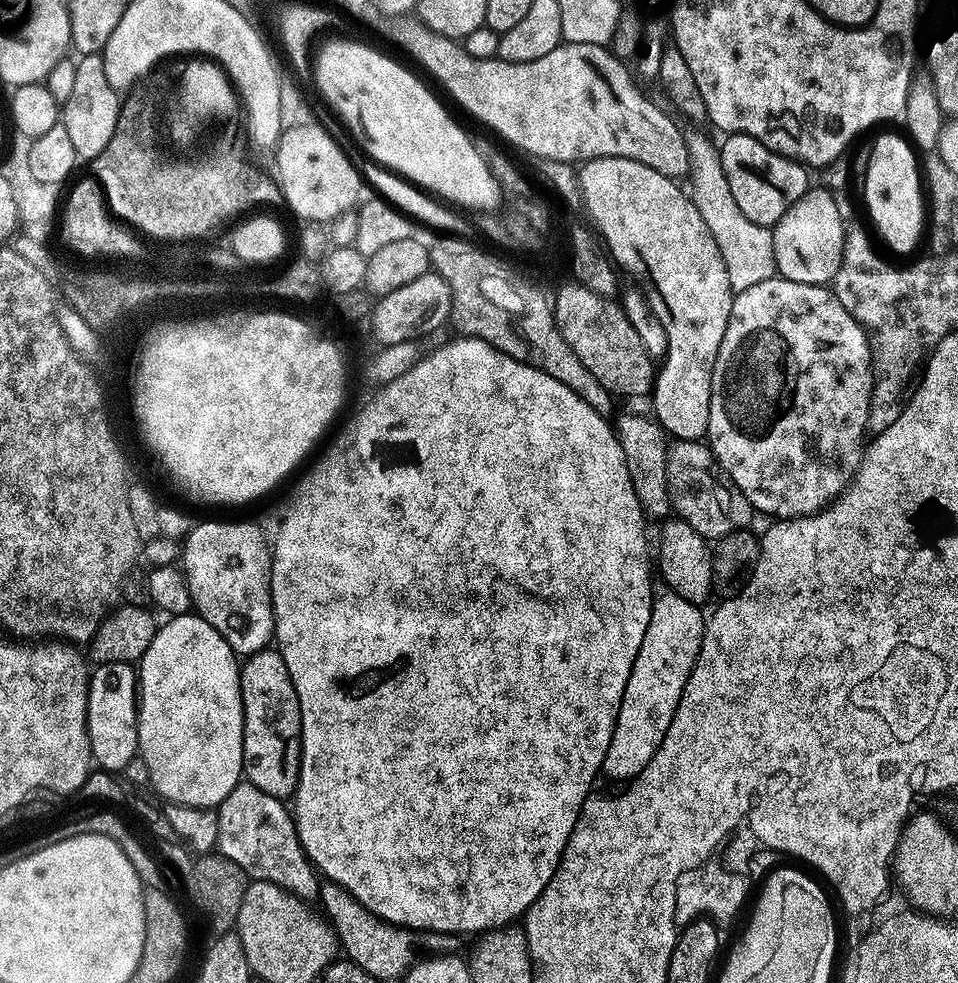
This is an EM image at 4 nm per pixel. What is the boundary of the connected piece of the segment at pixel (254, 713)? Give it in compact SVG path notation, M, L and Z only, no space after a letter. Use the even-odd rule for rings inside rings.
M274 668L260 679L256 672L245 671L242 676L244 693L244 770L247 783L253 784L277 802L297 795L302 771L302 737L304 719L296 691L280 696L280 684L292 688L287 669Z

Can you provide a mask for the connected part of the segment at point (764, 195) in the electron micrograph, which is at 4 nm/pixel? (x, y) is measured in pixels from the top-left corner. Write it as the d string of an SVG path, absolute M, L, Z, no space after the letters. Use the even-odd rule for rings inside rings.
M729 135L724 142L724 172L728 176L730 190L733 191L742 213L760 227L775 228L790 207L784 190L784 163L789 158L772 152L752 137Z

